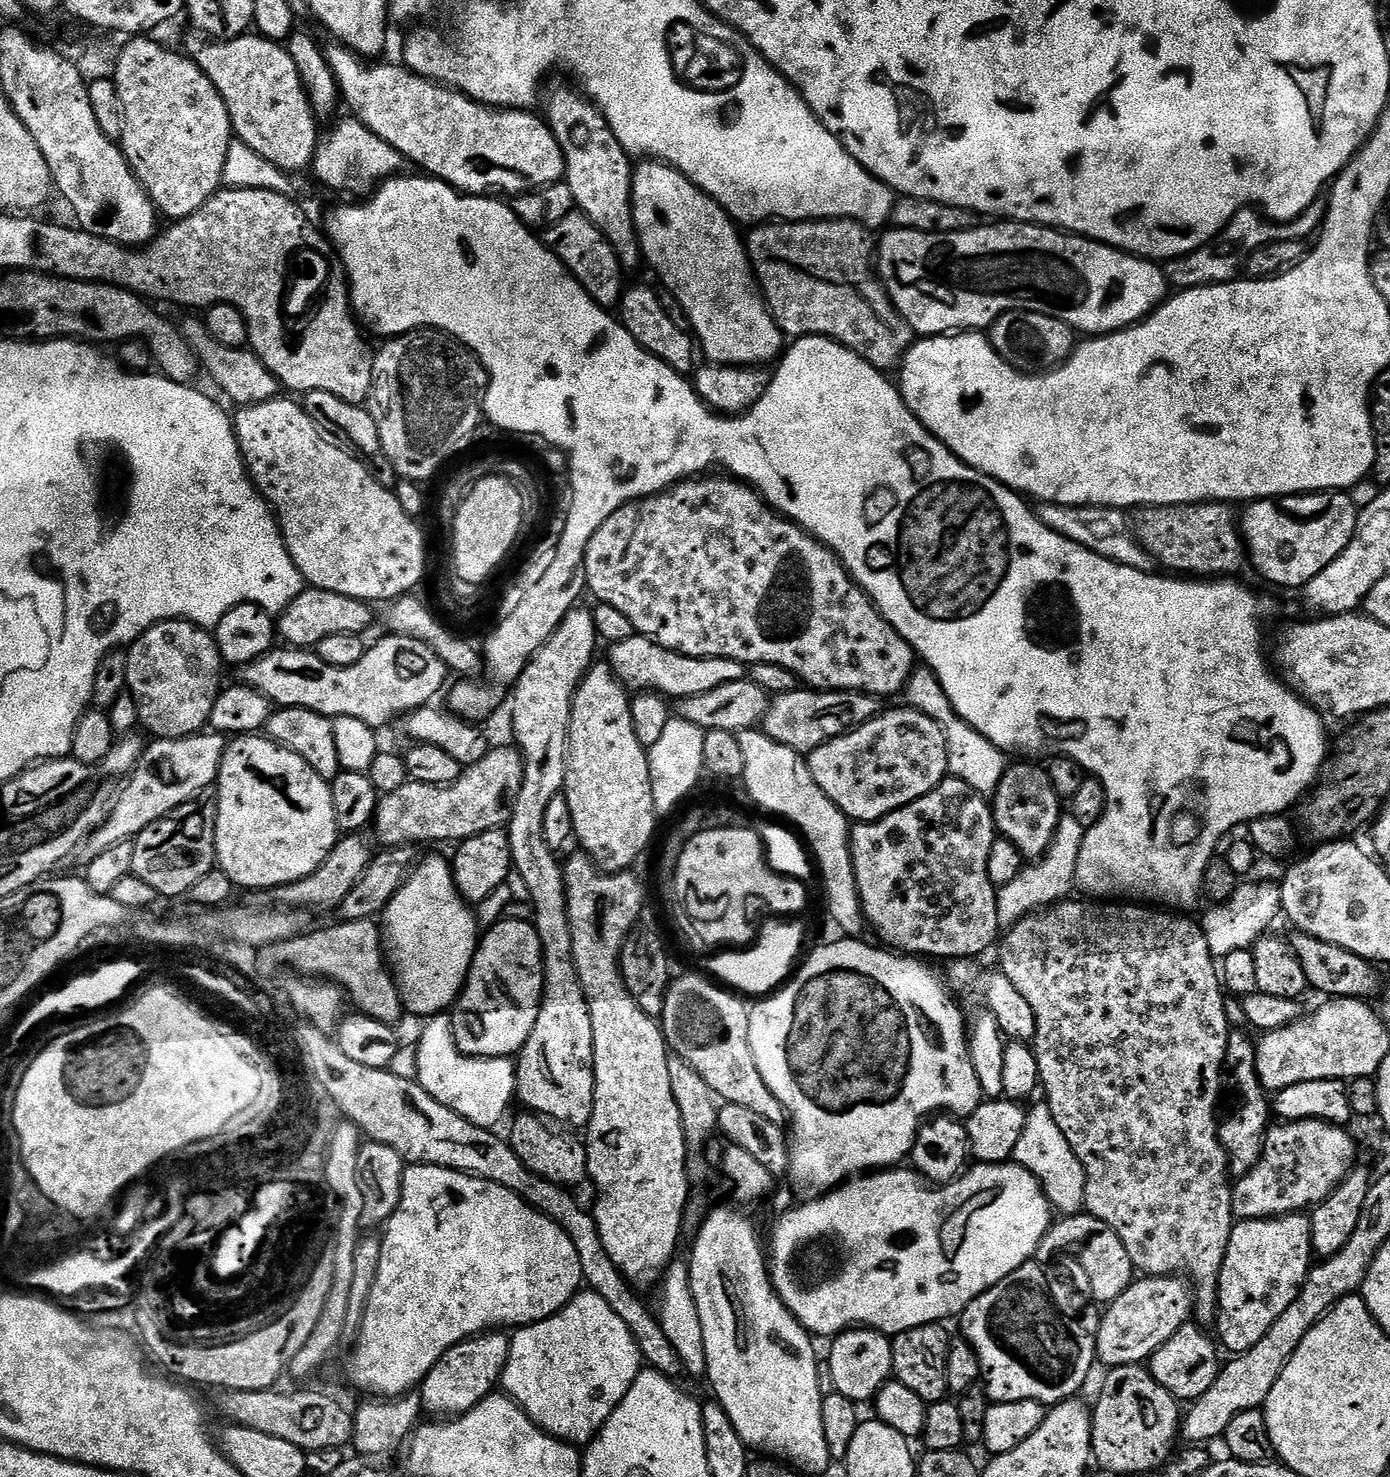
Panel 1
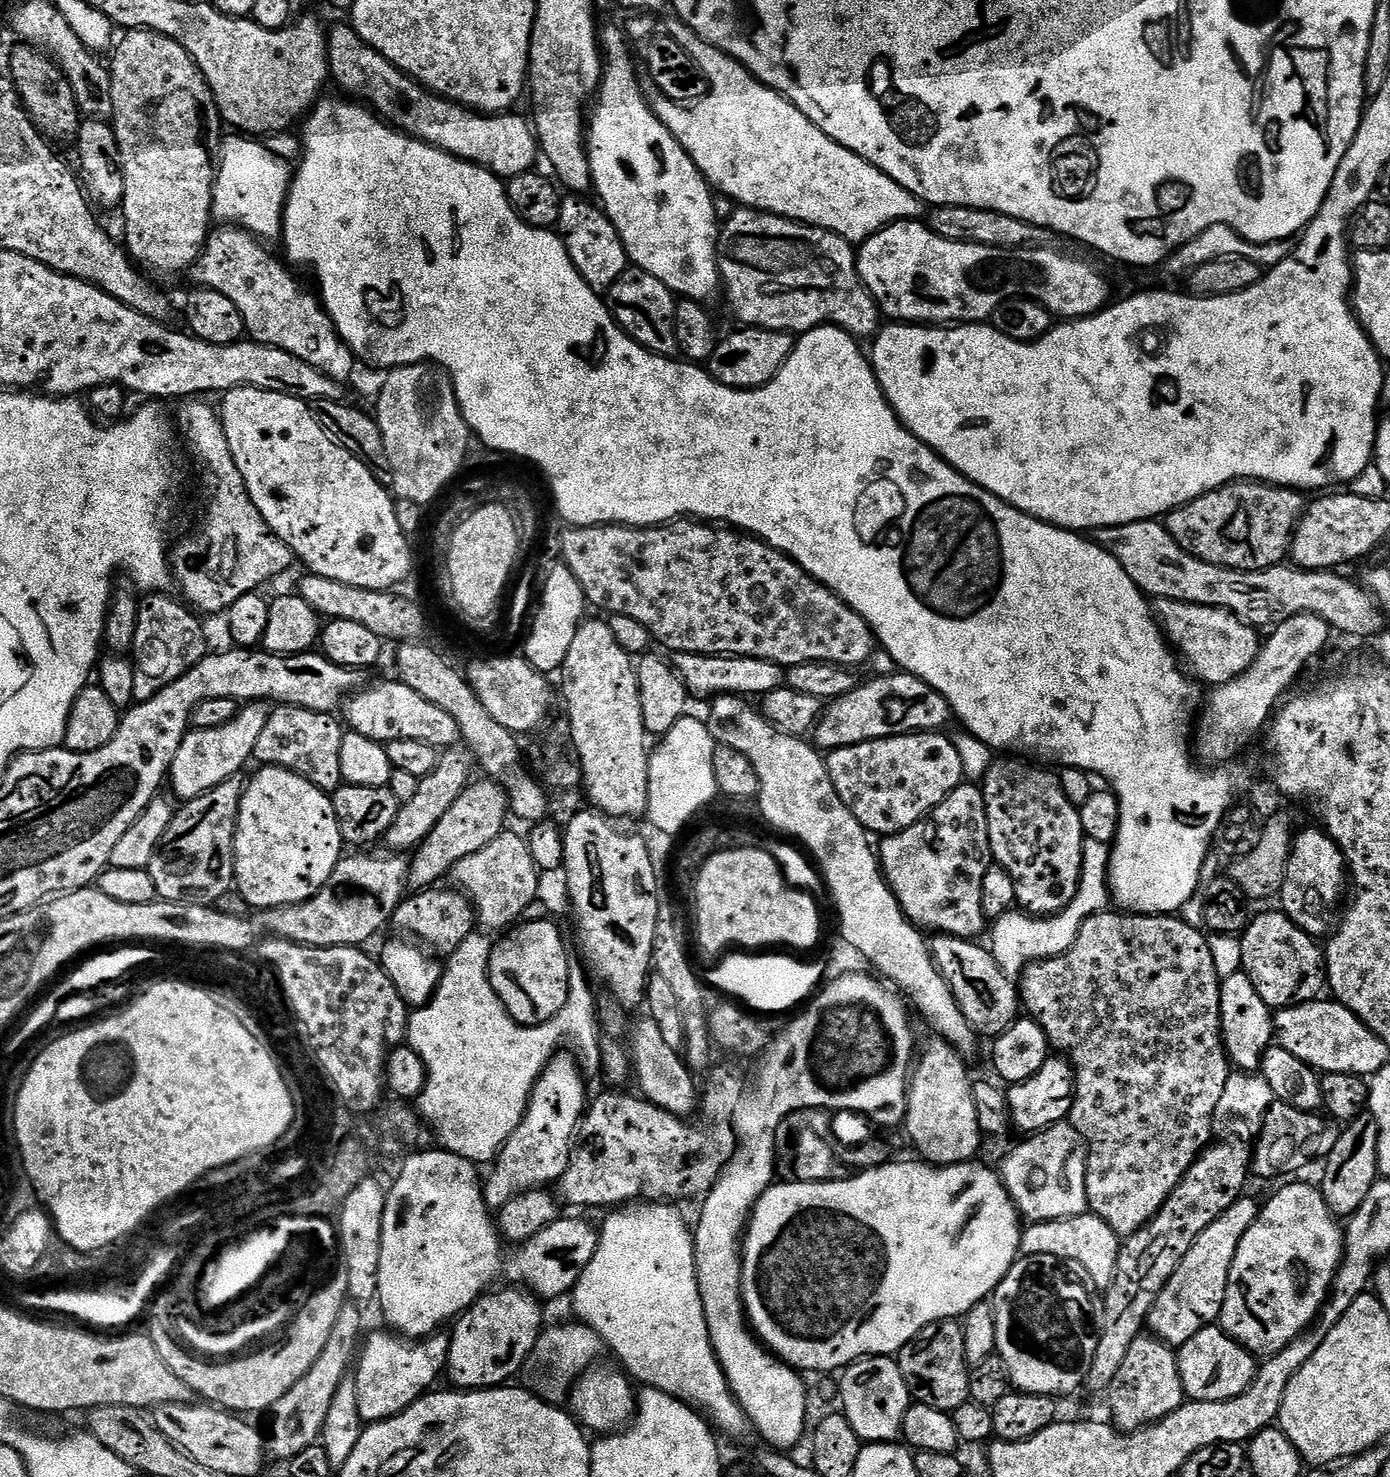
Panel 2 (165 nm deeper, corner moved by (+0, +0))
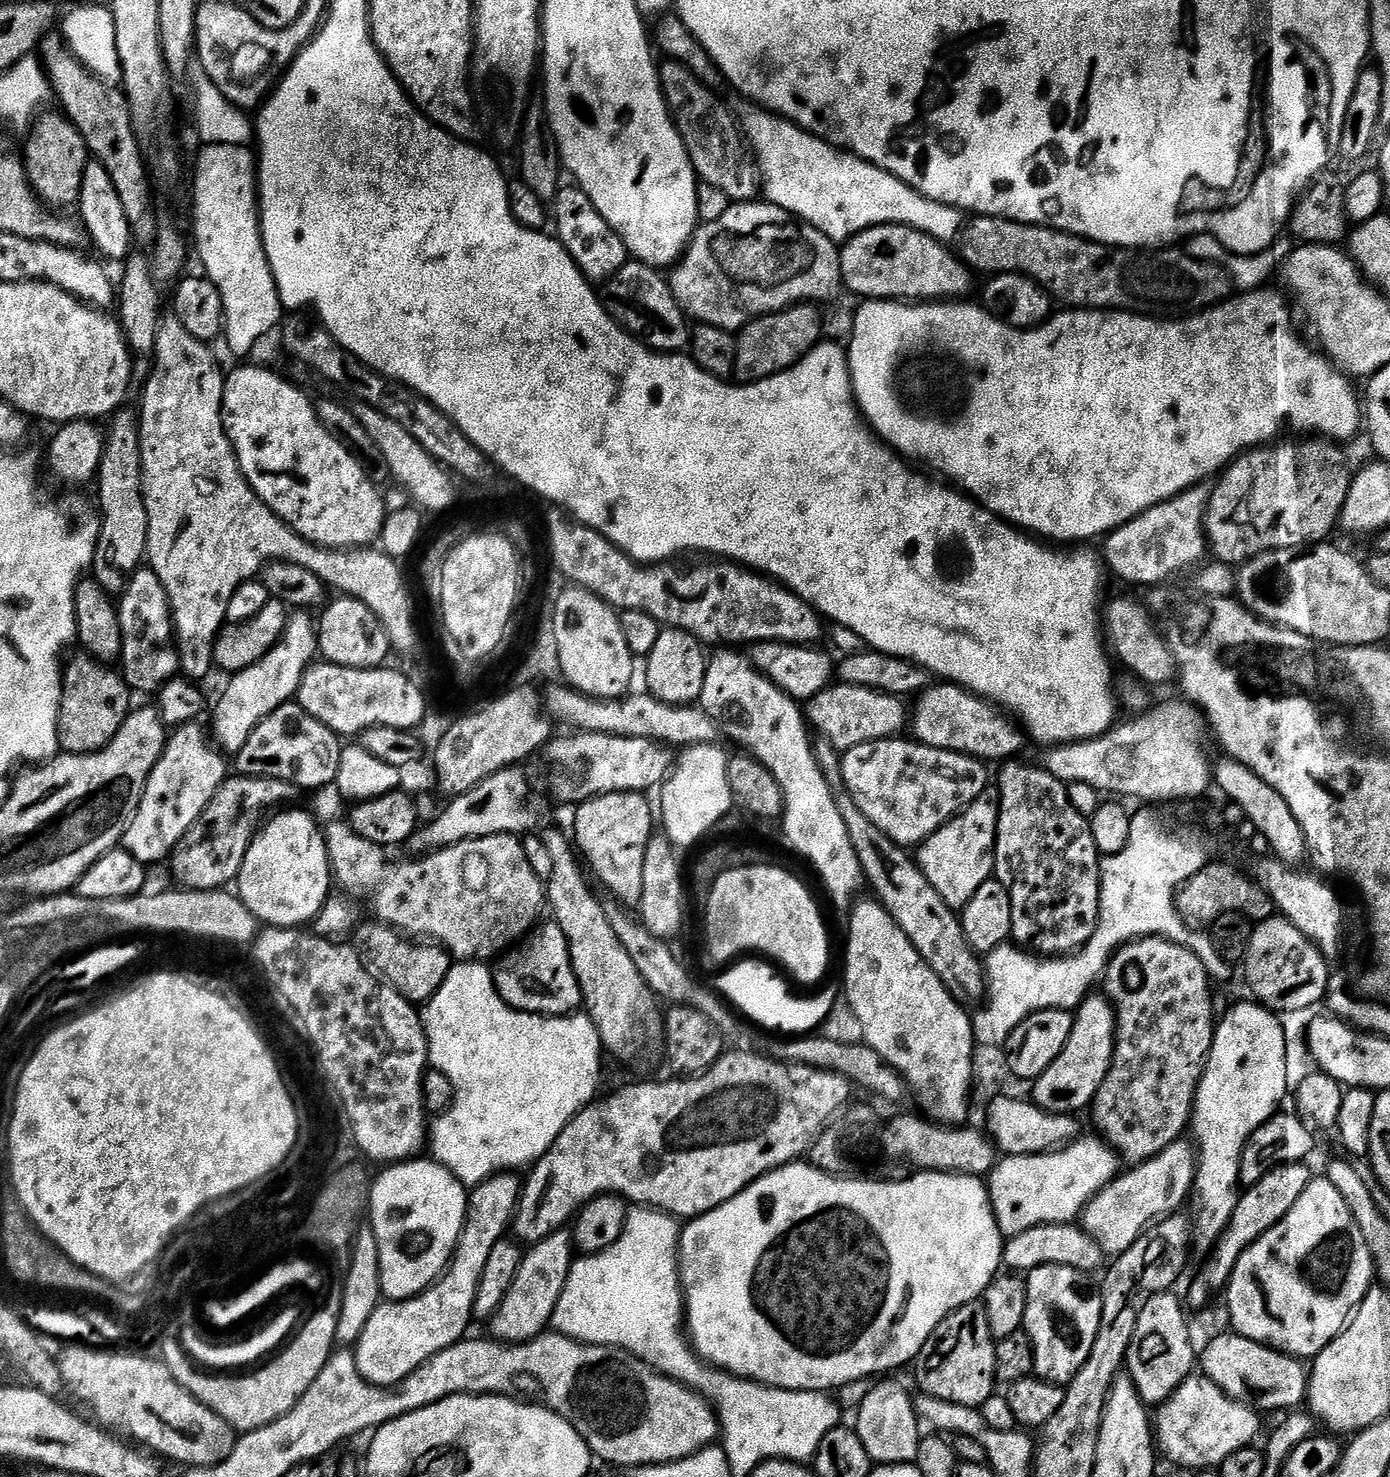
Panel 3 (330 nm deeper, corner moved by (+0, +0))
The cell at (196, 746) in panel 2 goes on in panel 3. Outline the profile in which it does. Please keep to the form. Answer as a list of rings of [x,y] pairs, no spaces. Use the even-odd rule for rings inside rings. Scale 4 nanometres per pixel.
[[[293,615],[282,638],[272,647],[270,654],[266,654],[258,662],[254,662],[254,666],[235,673],[229,679],[232,681],[225,686],[224,693],[216,704],[212,728],[210,724],[210,732],[215,743],[225,753],[240,752],[242,746],[246,746],[246,738],[254,734],[258,725],[270,714],[274,714],[274,710],[278,710],[295,697],[304,673],[318,656],[318,624],[313,617],[311,620],[308,616],[311,615]]]

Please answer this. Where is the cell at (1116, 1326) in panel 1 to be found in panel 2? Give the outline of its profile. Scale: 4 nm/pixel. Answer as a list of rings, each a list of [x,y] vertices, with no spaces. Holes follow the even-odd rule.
[[[1244,1194],[1198,1234],[1194,1246],[1190,1246],[1186,1258],[1182,1258],[1170,1282],[1162,1286],[1162,1294],[1158,1294],[1150,1310],[1147,1327],[1151,1335],[1164,1341],[1173,1350],[1179,1350],[1186,1342],[1190,1342],[1190,1338],[1194,1338],[1194,1334],[1198,1334],[1198,1330],[1213,1327],[1219,1321],[1222,1302],[1226,1302],[1230,1266],[1234,1262],[1234,1254],[1238,1254],[1238,1242],[1242,1242],[1242,1234],[1250,1230],[1260,1210],[1261,1205],[1255,1204],[1248,1194]]]

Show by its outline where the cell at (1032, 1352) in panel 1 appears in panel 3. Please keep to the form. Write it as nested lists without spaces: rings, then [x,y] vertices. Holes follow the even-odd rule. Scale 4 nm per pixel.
[[[1043,1264],[1026,1276],[1026,1314],[1022,1331],[1032,1343],[1035,1375],[1051,1384],[1066,1386],[1070,1383],[1074,1374],[1082,1370],[1086,1358],[1090,1358],[1094,1338],[1098,1338],[1102,1302],[1099,1295],[1084,1296],[1078,1282],[1080,1275],[1070,1266]]]

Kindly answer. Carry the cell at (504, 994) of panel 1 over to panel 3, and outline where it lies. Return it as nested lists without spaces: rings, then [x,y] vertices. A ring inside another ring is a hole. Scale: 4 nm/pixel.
[[[554,922],[541,923],[532,928],[495,965],[494,975],[500,997],[511,1008],[518,1008],[521,1012],[535,1012],[541,1016],[567,1016],[581,1007],[580,987],[570,962],[566,934],[562,934]]]

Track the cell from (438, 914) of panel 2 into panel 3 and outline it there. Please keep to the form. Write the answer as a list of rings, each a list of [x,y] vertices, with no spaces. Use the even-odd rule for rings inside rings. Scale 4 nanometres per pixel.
[[[379,922],[361,923],[354,933],[354,947],[356,953],[364,959],[365,964],[402,998],[406,998],[411,1004],[423,1006],[428,1003],[434,994],[446,982],[446,974],[454,963],[451,956],[439,946],[432,948],[415,948],[411,939],[405,938],[395,928],[389,928]]]

